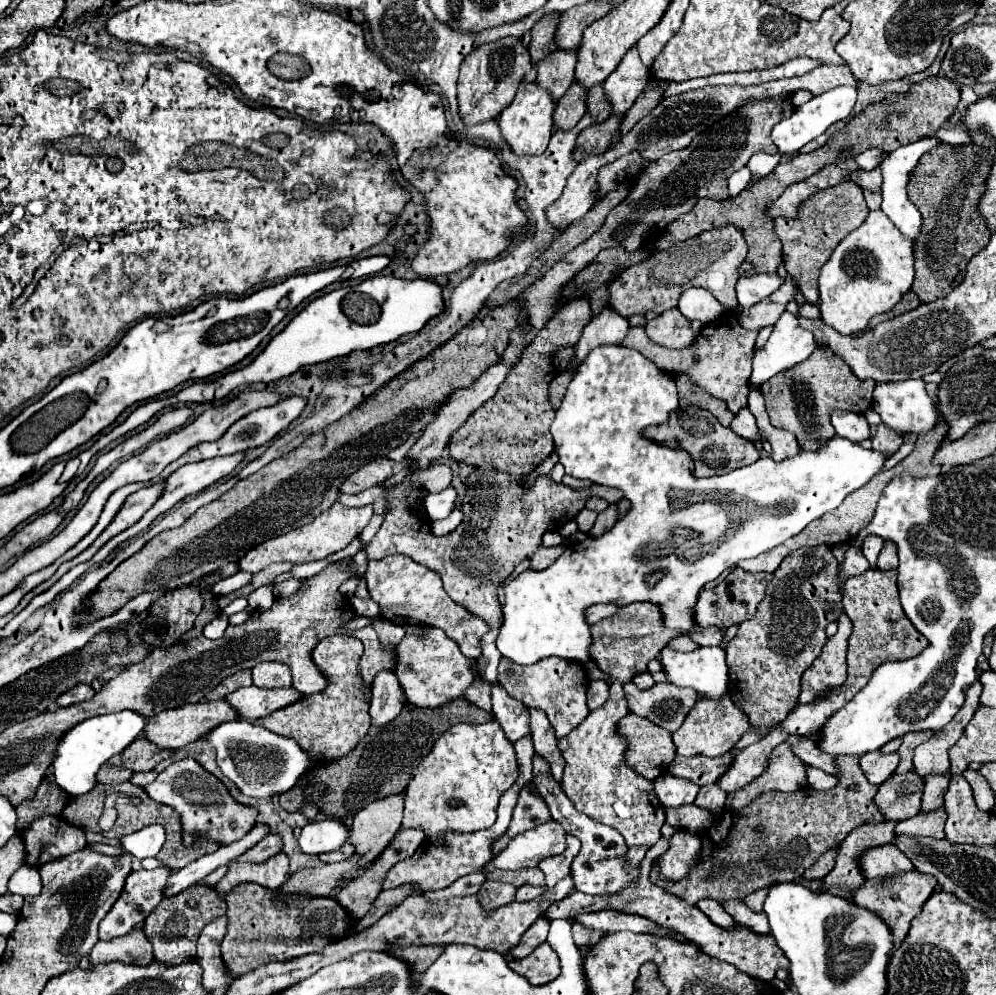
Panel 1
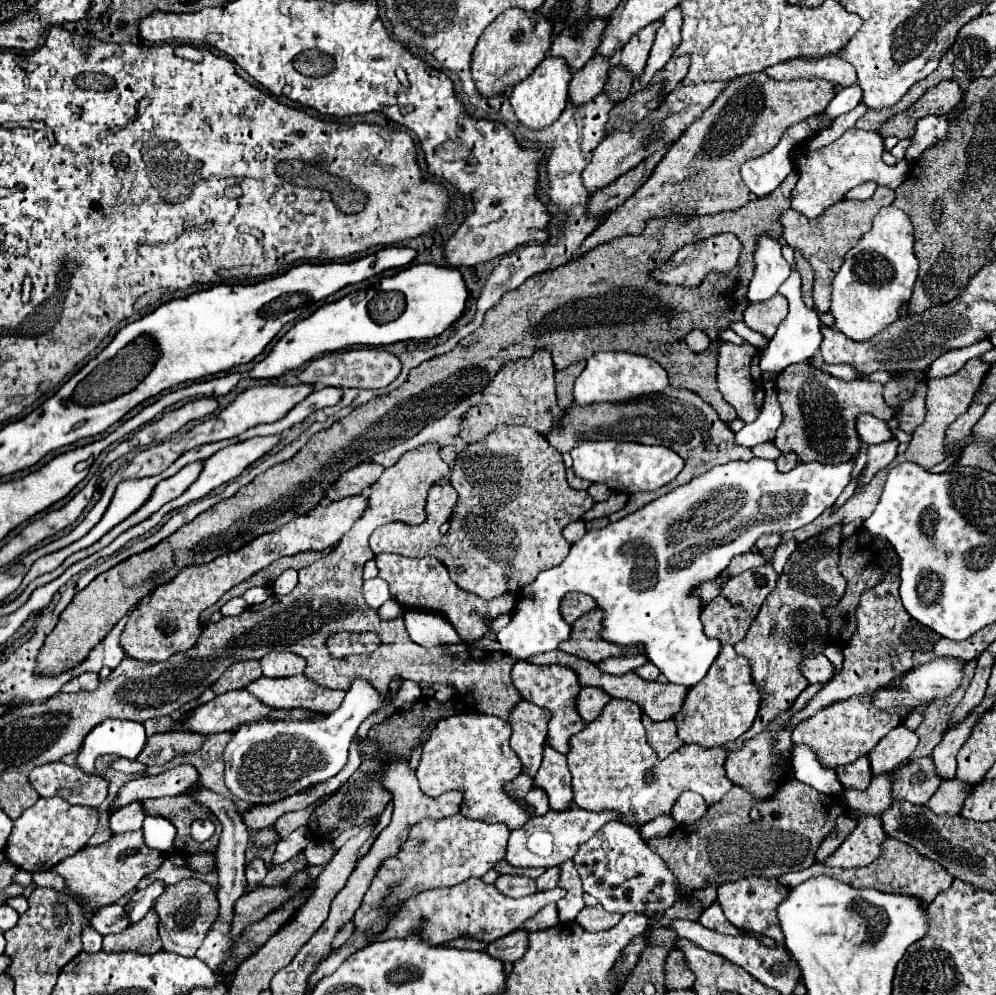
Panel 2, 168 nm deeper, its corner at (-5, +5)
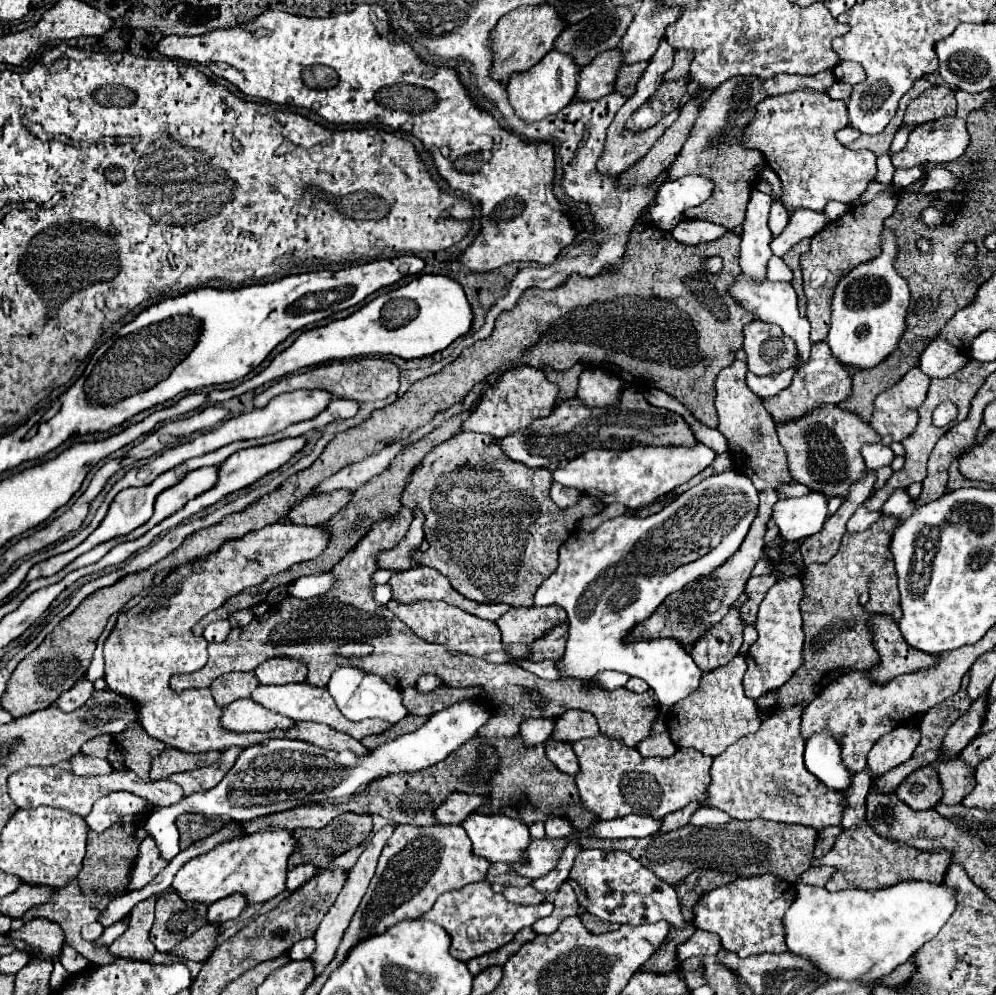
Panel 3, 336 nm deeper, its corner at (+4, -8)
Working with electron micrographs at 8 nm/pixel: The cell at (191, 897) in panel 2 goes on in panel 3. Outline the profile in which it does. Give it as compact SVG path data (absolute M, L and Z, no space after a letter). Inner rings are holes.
M163 893L157 899L151 941L157 951L167 953L193 931L207 923L207 905L183 901L177 893Z

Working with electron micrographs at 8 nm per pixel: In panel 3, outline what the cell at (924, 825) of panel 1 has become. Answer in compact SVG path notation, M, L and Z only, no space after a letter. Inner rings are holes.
M955 755L953 759L941 759L937 763L937 771L941 785L945 787L945 795L941 799L943 803L961 803L961 799L969 795L969 791L973 791L973 769L965 767L959 755Z

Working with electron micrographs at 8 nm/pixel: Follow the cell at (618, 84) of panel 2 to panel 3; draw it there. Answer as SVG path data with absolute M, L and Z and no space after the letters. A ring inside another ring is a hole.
M641 61L635 65L623 65L619 71L619 77L617 77L617 83L615 83L615 91L625 97L631 97L637 87L637 79L643 75L647 65L649 65L649 61Z

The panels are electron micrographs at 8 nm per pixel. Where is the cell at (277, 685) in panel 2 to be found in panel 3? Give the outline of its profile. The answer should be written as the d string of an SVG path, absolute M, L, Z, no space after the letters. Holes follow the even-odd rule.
M287 683L287 685L279 685L279 687L267 687L267 685L259 685L253 695L251 695L253 701L261 703L263 707L275 711L275 713L281 713L281 715L287 715L295 721L313 721L313 723L325 723L329 727L333 727L335 731L343 731L351 737L355 737L357 741L361 741L363 737L367 735L381 735L385 733L389 727L393 727L391 723L385 723L383 719L365 719L365 721L349 721L341 715L341 711L337 709L333 697L329 695L327 687L313 687L309 683Z

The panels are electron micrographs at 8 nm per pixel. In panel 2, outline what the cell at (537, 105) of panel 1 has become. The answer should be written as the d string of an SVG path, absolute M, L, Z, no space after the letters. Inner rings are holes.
M554 56L544 58L540 62L540 66L526 80L522 80L520 84L516 84L512 88L510 104L512 104L514 114L520 120L520 124L526 126L528 130L534 130L534 132L544 130L546 126L552 126L566 106L570 78L572 78L572 74L568 70L568 64L562 58L554 58Z

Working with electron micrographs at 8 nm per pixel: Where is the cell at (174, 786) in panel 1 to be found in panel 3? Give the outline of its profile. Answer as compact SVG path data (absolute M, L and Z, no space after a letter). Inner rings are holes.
M109 793L95 801L91 813L85 817L85 823L91 831L103 833L113 823L125 815L137 815L149 809L149 803L133 793Z

